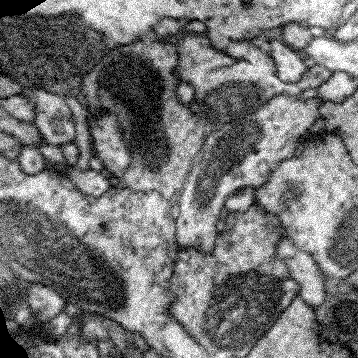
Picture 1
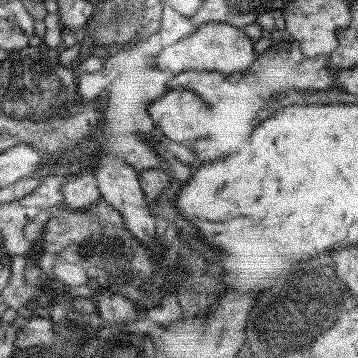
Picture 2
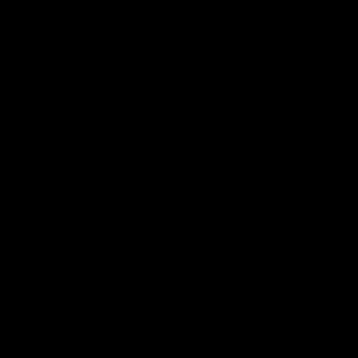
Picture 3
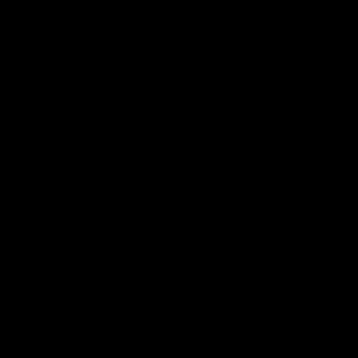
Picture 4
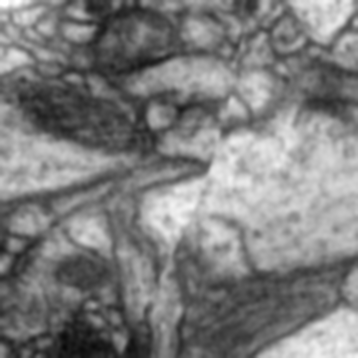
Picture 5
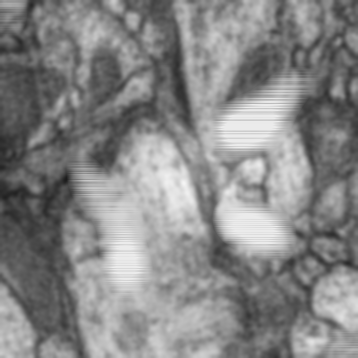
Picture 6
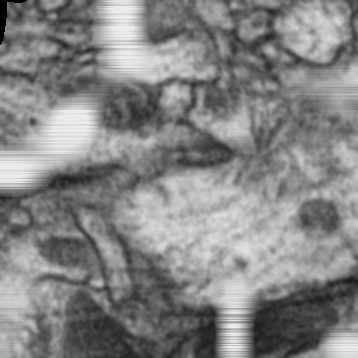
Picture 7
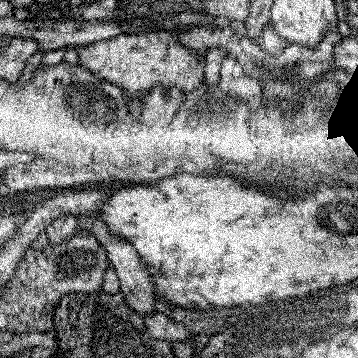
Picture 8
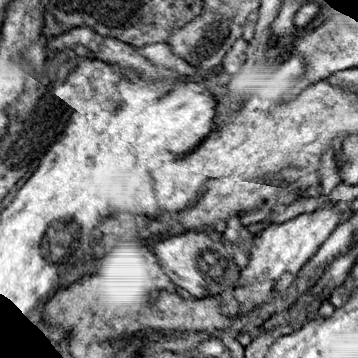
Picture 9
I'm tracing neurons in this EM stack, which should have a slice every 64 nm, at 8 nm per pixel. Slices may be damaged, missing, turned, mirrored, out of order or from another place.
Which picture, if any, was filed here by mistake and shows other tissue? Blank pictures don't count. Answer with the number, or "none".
1

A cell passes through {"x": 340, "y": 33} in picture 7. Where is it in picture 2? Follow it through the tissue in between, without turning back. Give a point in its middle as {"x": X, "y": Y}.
{"x": 312, "y": 21}

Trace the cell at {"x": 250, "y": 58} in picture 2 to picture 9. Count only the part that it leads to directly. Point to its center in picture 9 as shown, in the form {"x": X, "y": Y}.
{"x": 273, "y": 249}

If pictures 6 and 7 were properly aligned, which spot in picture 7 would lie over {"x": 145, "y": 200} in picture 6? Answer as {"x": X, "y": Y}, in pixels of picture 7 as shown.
{"x": 194, "y": 232}

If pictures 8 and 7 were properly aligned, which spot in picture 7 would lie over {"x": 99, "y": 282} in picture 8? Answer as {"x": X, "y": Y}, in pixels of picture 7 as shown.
{"x": 83, "y": 274}

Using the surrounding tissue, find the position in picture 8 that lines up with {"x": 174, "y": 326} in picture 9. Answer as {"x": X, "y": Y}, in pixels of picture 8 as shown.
{"x": 282, "y": 84}

